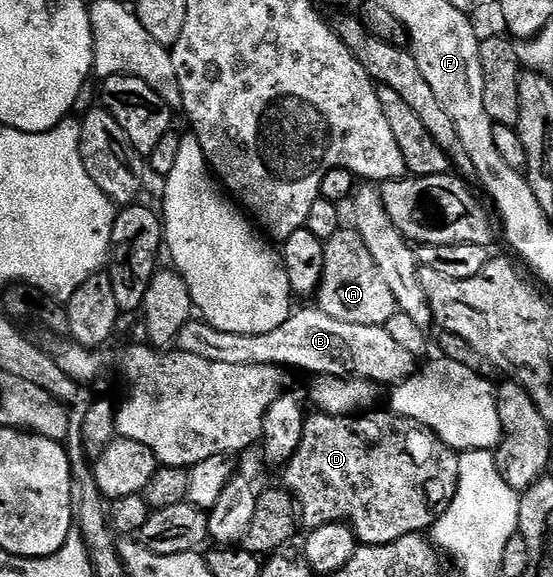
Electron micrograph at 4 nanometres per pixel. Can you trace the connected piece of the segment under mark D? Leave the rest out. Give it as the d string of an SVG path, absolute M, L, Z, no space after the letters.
M314 412L309 415L304 424L304 436L300 448L296 452L296 456L292 456L292 460L281 467L282 474L281 485L287 494L294 499L296 503L297 513L300 515L300 522L307 531L312 531L333 522L345 522L347 526L351 526L354 535L358 537L359 543L364 546L383 546L384 544L392 544L396 540L400 540L409 534L422 534L429 531L437 524L437 520L452 504L453 498L457 494L458 477L460 476L459 455L448 444L444 444L432 433L427 426L422 426L418 422L414 422L410 418L402 418L399 414L393 412L385 412L386 414L374 414L375 412L366 412L361 416L335 416L332 414L324 414Z

